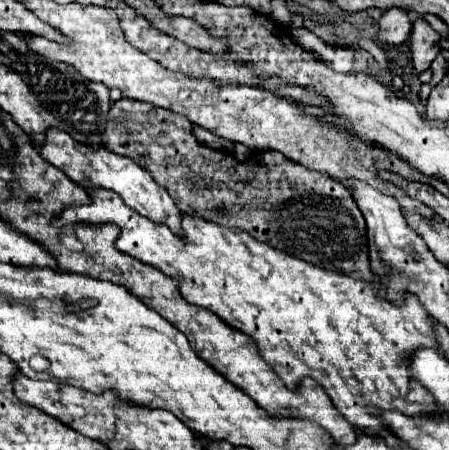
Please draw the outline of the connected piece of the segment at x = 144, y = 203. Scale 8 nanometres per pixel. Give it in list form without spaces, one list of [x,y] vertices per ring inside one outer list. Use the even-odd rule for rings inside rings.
[[[54,128],[46,130],[46,140],[44,144],[38,144],[38,152],[42,154],[44,160],[60,168],[66,176],[70,176],[76,184],[84,184],[84,176],[90,180],[90,184],[98,188],[108,188],[120,194],[120,198],[126,202],[126,206],[134,208],[138,214],[154,220],[154,222],[164,222],[172,232],[180,234],[180,210],[176,208],[174,200],[170,194],[150,178],[148,170],[142,170],[132,158],[124,158],[120,154],[112,154],[112,150],[106,150],[104,146],[86,146],[76,142],[70,134],[58,132]]]

